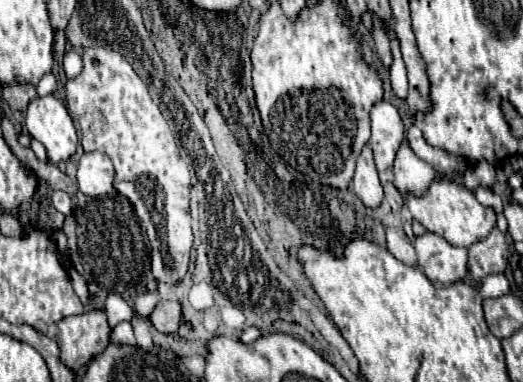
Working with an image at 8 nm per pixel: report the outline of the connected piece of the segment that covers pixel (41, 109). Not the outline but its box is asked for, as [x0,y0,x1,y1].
[24,95,78,163]

